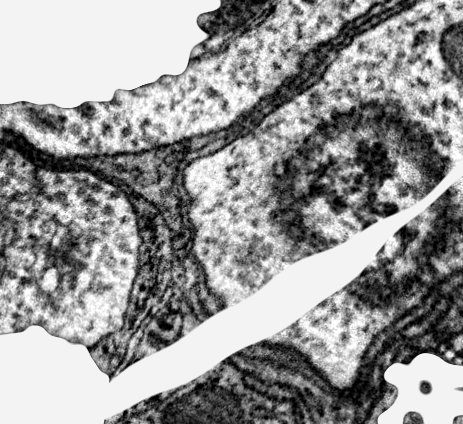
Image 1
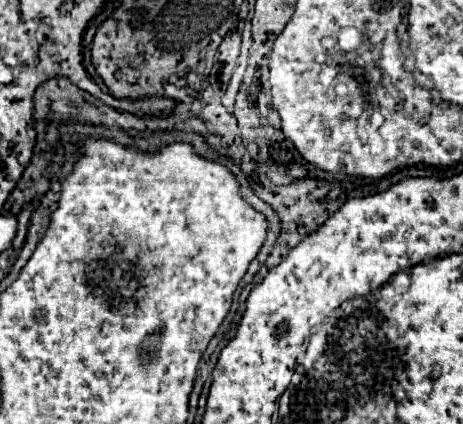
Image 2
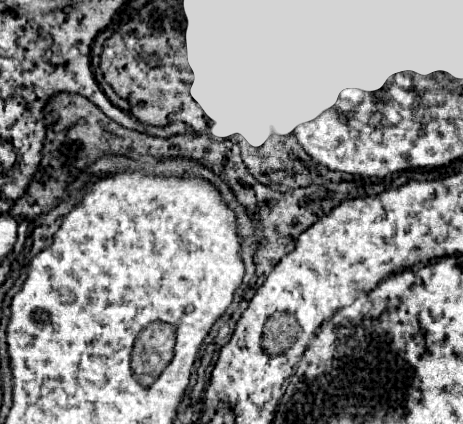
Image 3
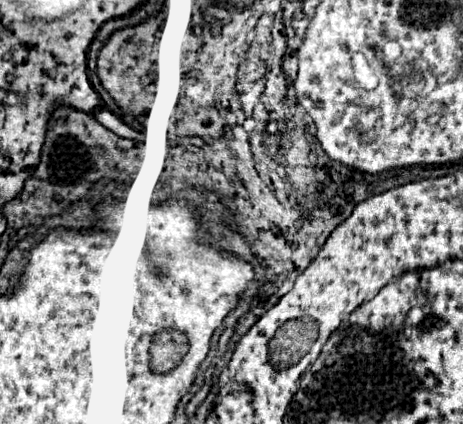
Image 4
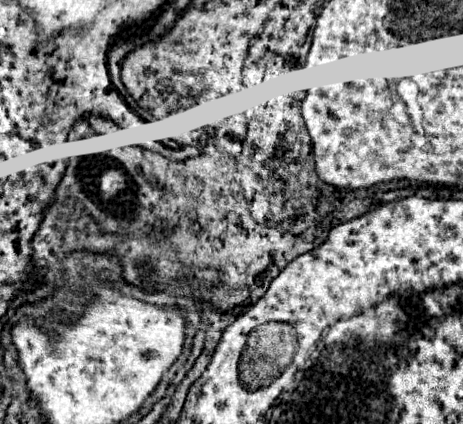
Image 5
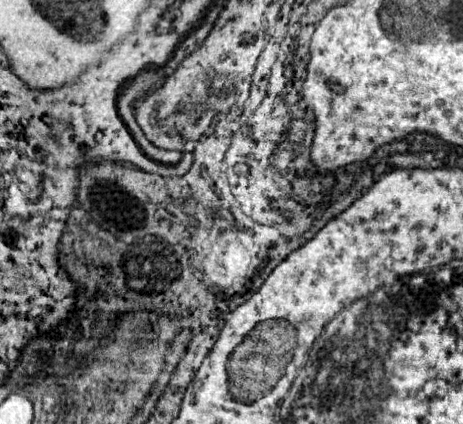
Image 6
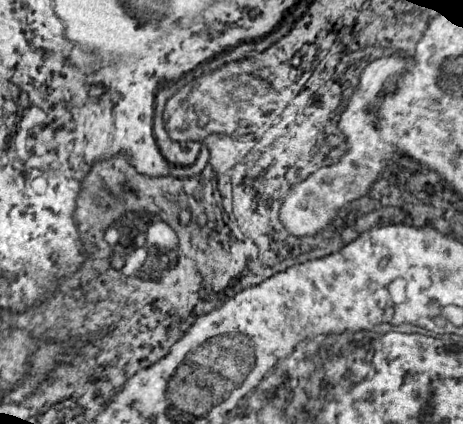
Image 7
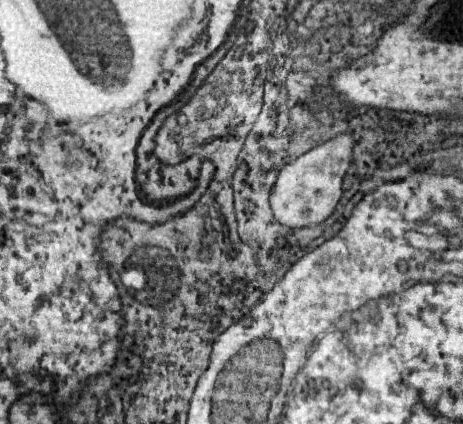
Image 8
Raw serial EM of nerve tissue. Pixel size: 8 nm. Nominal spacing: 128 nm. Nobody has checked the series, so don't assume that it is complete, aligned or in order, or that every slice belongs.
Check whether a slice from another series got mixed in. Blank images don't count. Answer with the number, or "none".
none

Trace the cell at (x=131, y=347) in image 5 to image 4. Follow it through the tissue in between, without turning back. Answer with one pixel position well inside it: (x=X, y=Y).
(x=58, y=404)

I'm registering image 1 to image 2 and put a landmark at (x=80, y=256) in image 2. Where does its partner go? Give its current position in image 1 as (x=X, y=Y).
(x=391, y=250)

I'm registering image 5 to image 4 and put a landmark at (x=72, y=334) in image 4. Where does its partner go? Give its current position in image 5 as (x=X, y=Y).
(x=90, y=329)

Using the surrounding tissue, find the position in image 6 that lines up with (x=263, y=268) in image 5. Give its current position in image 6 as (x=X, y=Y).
(x=263, y=255)

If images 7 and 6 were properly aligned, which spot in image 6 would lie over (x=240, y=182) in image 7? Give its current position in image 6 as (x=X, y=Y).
(x=236, y=176)

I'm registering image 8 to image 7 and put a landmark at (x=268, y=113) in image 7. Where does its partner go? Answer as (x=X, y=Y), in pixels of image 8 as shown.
(x=242, y=103)

